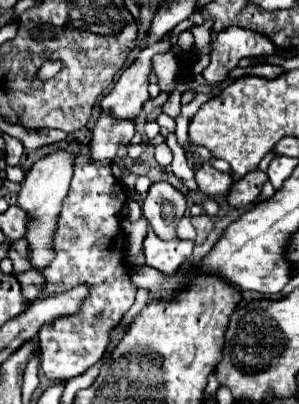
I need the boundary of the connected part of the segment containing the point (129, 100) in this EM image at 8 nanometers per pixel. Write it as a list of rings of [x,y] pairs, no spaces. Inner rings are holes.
[[[166,33],[166,37],[162,37],[158,43],[144,47],[136,61],[120,73],[114,89],[102,99],[102,109],[110,109],[120,119],[136,119],[142,105],[148,101],[148,75],[152,71],[152,57],[170,49],[170,33]]]

